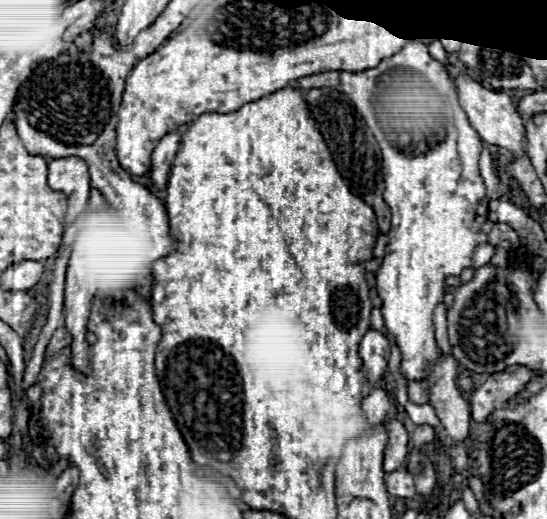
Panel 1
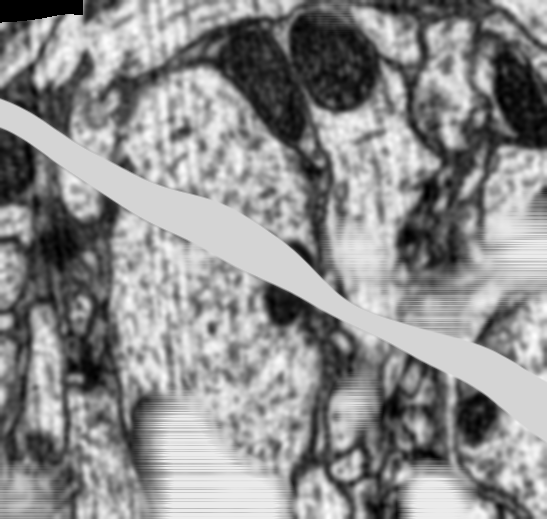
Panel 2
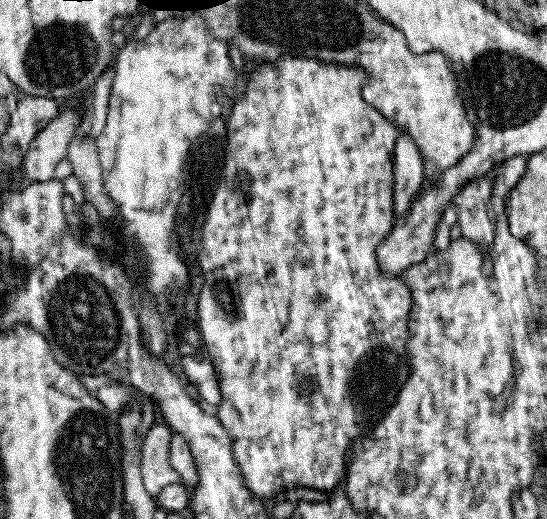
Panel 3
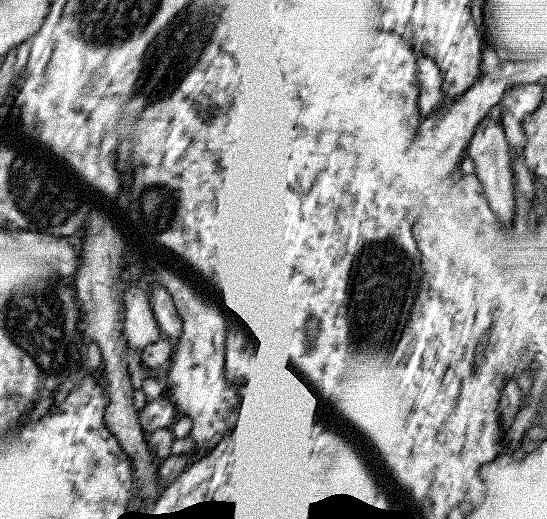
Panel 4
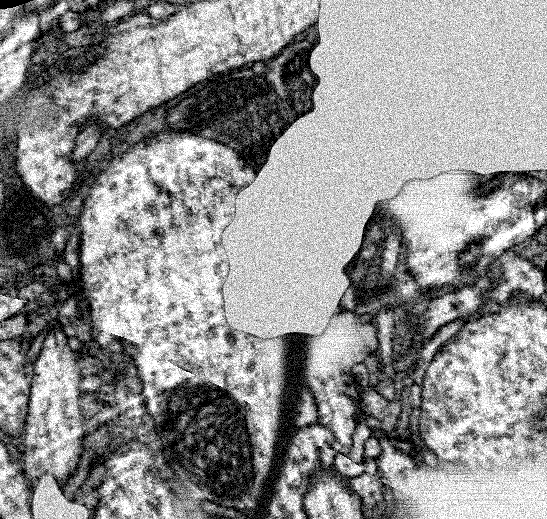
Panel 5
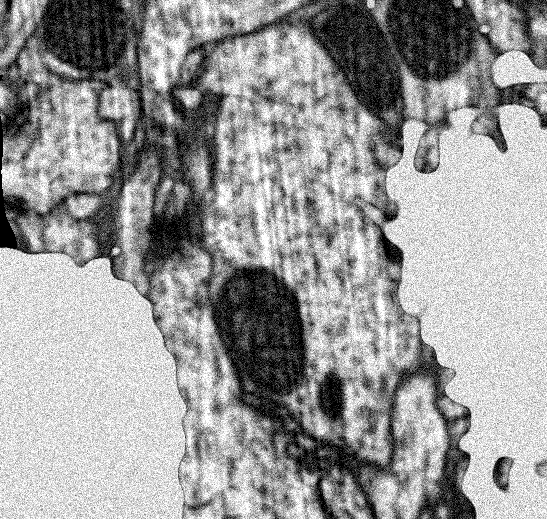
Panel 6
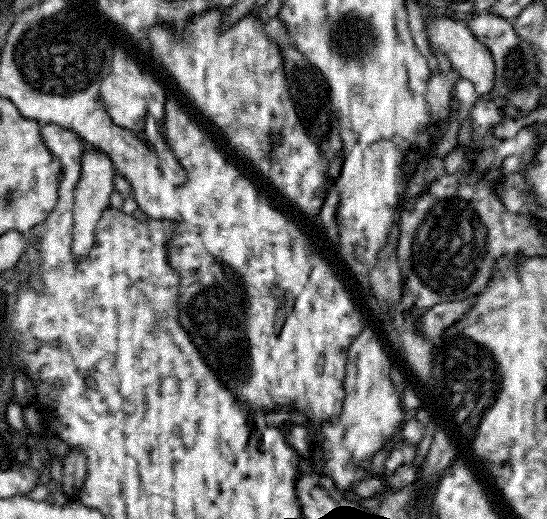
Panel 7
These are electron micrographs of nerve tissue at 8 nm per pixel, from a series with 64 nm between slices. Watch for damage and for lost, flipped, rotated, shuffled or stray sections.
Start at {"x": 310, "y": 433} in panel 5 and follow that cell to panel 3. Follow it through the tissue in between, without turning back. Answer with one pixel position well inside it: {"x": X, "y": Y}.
{"x": 173, "y": 498}

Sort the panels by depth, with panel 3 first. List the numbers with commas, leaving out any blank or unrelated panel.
3, 7, 4, 1, 6, 2, 5

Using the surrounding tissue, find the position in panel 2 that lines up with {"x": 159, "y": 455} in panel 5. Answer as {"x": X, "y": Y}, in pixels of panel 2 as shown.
{"x": 134, "y": 473}

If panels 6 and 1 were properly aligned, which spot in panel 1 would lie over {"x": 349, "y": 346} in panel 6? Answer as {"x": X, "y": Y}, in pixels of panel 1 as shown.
{"x": 293, "y": 420}

